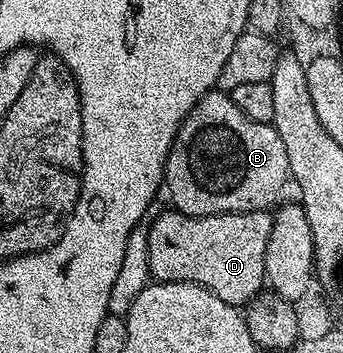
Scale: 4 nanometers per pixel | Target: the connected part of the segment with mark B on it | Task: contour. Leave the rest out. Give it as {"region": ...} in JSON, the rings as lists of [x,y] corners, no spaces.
{"region":[[[216,89],[203,95],[199,104],[185,117],[185,121],[179,126],[179,132],[173,141],[171,152],[167,158],[165,191],[171,194],[170,206],[183,215],[234,215],[236,211],[265,211],[274,208],[280,202],[279,194],[282,193],[283,186],[289,183],[290,173],[289,157],[285,153],[285,144],[281,141],[275,126],[270,123],[258,123],[249,117],[245,117],[245,113],[241,113],[241,109],[237,109],[237,105],[233,105],[228,92]]]}

